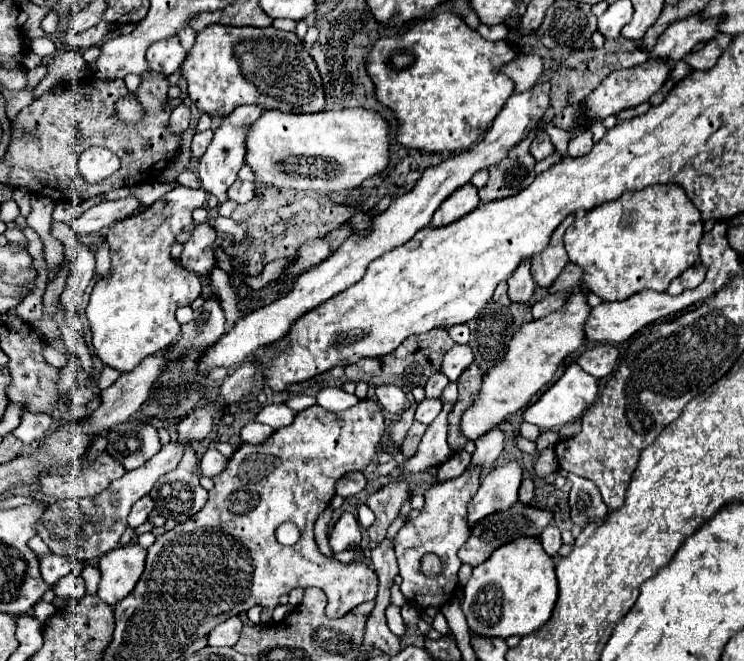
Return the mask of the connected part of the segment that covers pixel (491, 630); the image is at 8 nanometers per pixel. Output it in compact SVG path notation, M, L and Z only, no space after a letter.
M517 538L497 548L473 574L465 586L463 612L471 632L485 636L525 636L551 618L557 600L557 578L553 558L537 538Z

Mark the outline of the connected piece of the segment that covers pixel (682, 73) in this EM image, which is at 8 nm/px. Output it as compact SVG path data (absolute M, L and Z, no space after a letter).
M683 60L675 62L675 64L673 64L673 68L671 68L671 72L669 72L669 78L667 78L667 80L665 80L665 84L663 84L663 90L667 90L671 82L679 82L681 78L685 78L689 72L691 72L691 68L687 68L687 64L685 64Z

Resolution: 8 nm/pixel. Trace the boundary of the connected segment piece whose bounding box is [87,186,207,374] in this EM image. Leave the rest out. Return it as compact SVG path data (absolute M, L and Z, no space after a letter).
M179 186L167 192L165 196L161 196L155 204L145 208L143 212L137 212L121 222L115 222L115 226L107 230L105 240L111 246L111 268L109 274L95 284L91 292L91 300L87 304L91 344L95 348L95 356L105 366L111 366L121 374L131 372L147 356L153 356L157 350L167 348L177 338L181 326L175 320L175 310L181 306L189 306L195 298L199 298L201 280L197 274L173 262L171 244L175 244L175 234L179 234L185 226L191 226L193 222L191 212L195 208L201 208L205 204L205 198L207 194L201 188L193 190L193 188Z

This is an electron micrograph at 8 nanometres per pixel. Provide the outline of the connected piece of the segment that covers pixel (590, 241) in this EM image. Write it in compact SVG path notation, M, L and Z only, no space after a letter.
M663 184L627 192L577 218L565 232L565 250L569 260L583 268L581 290L611 302L647 288L665 292L671 280L699 260L701 236L699 210L685 196L685 190L677 184Z

